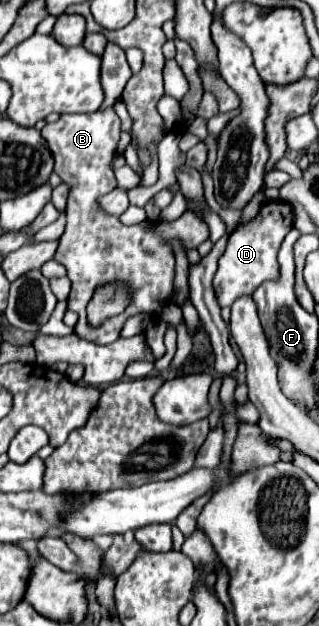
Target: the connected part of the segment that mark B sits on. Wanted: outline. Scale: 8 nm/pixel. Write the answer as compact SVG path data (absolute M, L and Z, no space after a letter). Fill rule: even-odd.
M112 107L104 109L104 111L94 111L94 113L74 113L74 115L60 115L60 119L56 123L48 123L42 131L40 131L48 143L48 149L52 151L54 157L54 173L60 175L60 179L68 179L68 183L72 183L72 191L68 195L68 205L66 205L66 231L60 237L60 247L54 255L56 261L60 261L66 271L68 271L68 279L72 281L72 291L68 295L68 309L78 313L78 323L76 323L76 333L92 343L100 343L100 345L108 345L112 341L116 341L120 337L120 329L124 325L124 321L132 315L138 313L148 313L150 317L160 317L166 301L170 301L172 295L172 279L174 279L174 249L170 245L172 239L178 239L180 245L184 247L184 251L196 249L202 241L208 239L208 225L204 221L200 221L192 211L184 211L176 221L170 223L148 223L146 221L138 223L138 225L124 225L120 223L118 217L108 215L102 211L102 207L98 205L98 199L102 195L106 195L108 191L116 189L116 177L112 173L112 159L116 155L116 145L120 141L120 119L114 113ZM114 283L124 283L126 287L132 289L132 297L130 297L130 305L124 309L124 313L114 315L110 319L106 319L100 327L92 327L88 323L86 317L86 305L92 299L94 291L98 287L106 287L106 285L114 285Z

